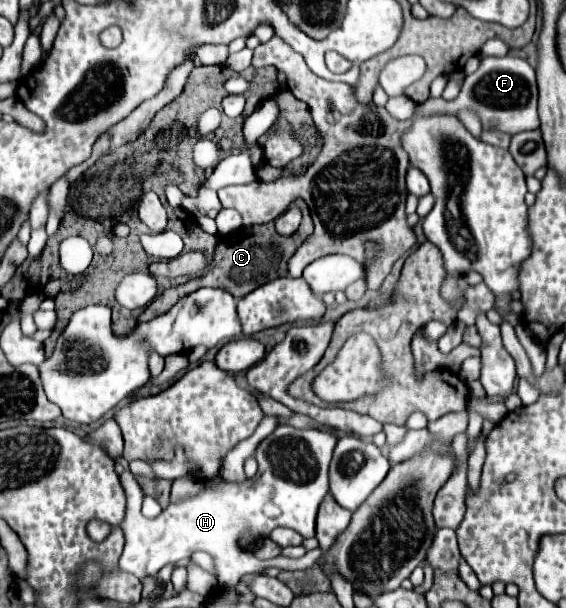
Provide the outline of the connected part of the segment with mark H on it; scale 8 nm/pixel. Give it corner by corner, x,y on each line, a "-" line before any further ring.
286,424
278,426
268,438
264,438
260,442
260,446
254,454
258,460
258,472
248,484
235,488
234,483
222,480
216,488
204,486
200,494
172,502
154,520
148,520
140,514
144,492
142,492
140,484
136,482
136,476
130,470
124,470
120,474
120,480
122,480
126,498
128,498
128,510
126,510
126,518
122,524
122,530
126,536
126,546
120,556
120,562
118,562
120,570
134,574
140,580
148,578
148,576
156,576
162,566
178,562
178,560
186,560
198,550
204,550
208,554
224,552
224,550
228,550
228,546
236,544
244,534
252,534
254,538
266,538
268,530
274,530
278,526
288,526
288,528
300,532
304,538
312,538
318,508
320,508
324,496
328,494
328,466
330,466
336,442
338,442
336,434
326,432
326,430
318,430
318,428
300,430
300,428
292,428

